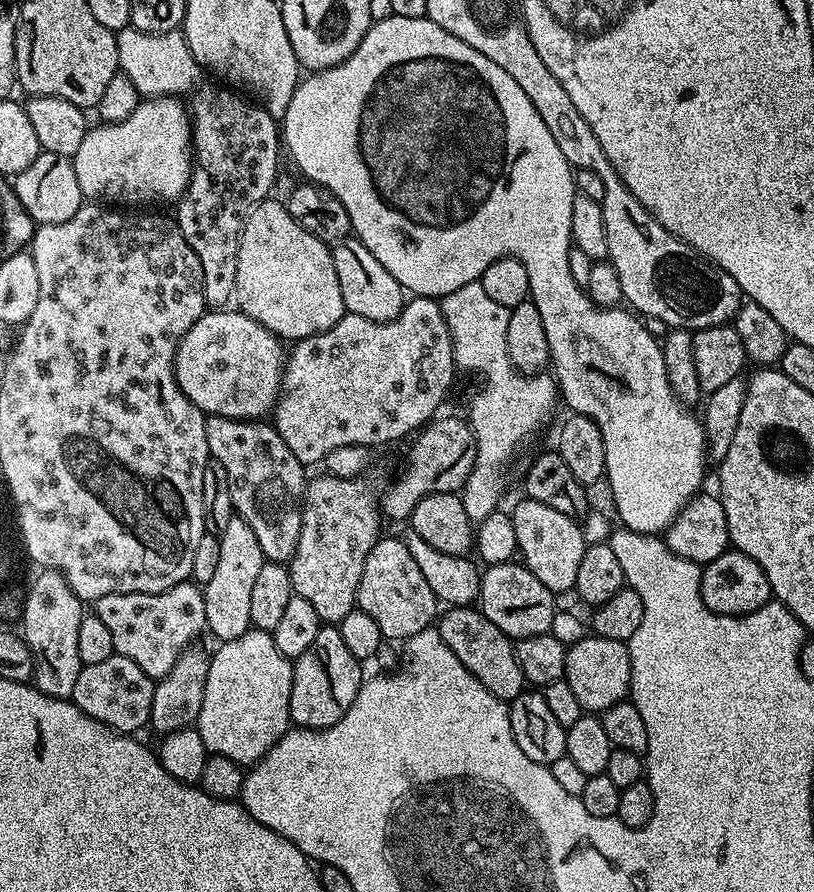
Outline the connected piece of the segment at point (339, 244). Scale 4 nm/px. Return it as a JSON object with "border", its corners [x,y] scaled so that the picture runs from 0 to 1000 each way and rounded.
{"border":[[[424,267],[412,270],[407,279],[424,351],[434,350],[468,363],[484,358],[496,346],[498,323],[484,312],[484,307],[479,307],[479,303],[474,303],[474,298],[469,298],[469,294],[464,294],[464,289],[459,289],[459,285],[455,285],[455,280],[450,280],[447,274],[436,267]]]}

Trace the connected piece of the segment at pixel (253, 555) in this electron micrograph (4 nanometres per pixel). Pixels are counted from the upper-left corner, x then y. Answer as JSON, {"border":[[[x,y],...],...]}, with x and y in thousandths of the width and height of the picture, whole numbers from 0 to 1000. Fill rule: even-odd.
{"border":[[[289,576],[283,581],[278,594],[273,594],[268,612],[268,635],[258,652],[249,656],[251,678],[253,679],[253,704],[267,713],[267,719],[286,717],[302,711],[310,704],[307,693],[307,670],[312,667],[312,652],[327,630],[312,594],[302,590],[297,580]]]}

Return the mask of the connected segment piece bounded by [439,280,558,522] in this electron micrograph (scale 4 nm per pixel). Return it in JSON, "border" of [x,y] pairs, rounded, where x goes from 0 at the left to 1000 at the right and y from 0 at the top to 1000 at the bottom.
{"border":[[[588,314],[563,321],[563,325],[543,333],[539,343],[553,370],[555,400],[561,414],[590,422],[590,436],[581,442],[572,463],[585,492],[585,517],[568,548],[572,576],[581,585],[588,585],[615,568],[619,524],[672,473],[678,451],[686,446],[686,432],[677,420],[650,419],[629,410],[622,392],[622,361],[627,346],[606,339],[597,325],[592,325]]]}

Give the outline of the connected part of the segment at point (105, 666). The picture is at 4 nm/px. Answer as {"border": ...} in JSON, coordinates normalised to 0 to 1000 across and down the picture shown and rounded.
{"border":[[[140,733],[127,742],[100,748],[86,784],[98,797],[129,816],[136,816],[144,823],[167,823],[172,815],[182,812],[190,772],[188,762],[165,742],[160,742],[160,738]]]}

